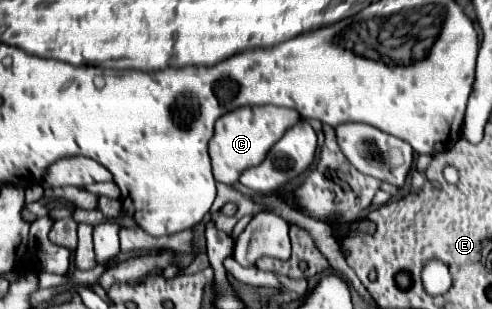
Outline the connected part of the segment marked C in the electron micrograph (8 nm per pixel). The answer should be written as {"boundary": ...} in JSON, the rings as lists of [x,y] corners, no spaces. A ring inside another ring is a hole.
{"boundary":[[[275,105],[263,107],[239,107],[225,113],[215,123],[215,135],[209,143],[209,155],[213,163],[213,175],[221,183],[237,183],[243,169],[259,165],[267,151],[283,137],[283,133],[301,121],[301,115],[293,109],[283,109]]]}

